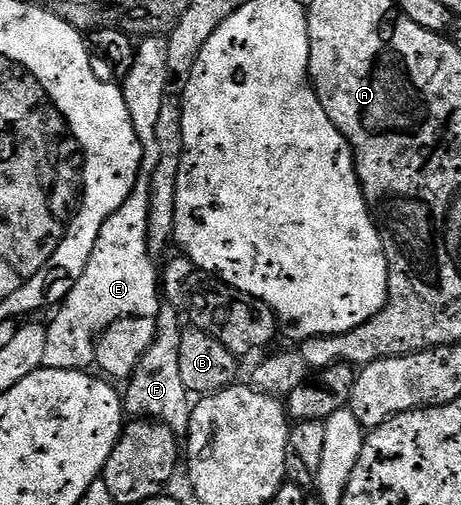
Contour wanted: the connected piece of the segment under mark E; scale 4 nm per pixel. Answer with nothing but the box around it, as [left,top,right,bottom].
[42,37,167,371]

